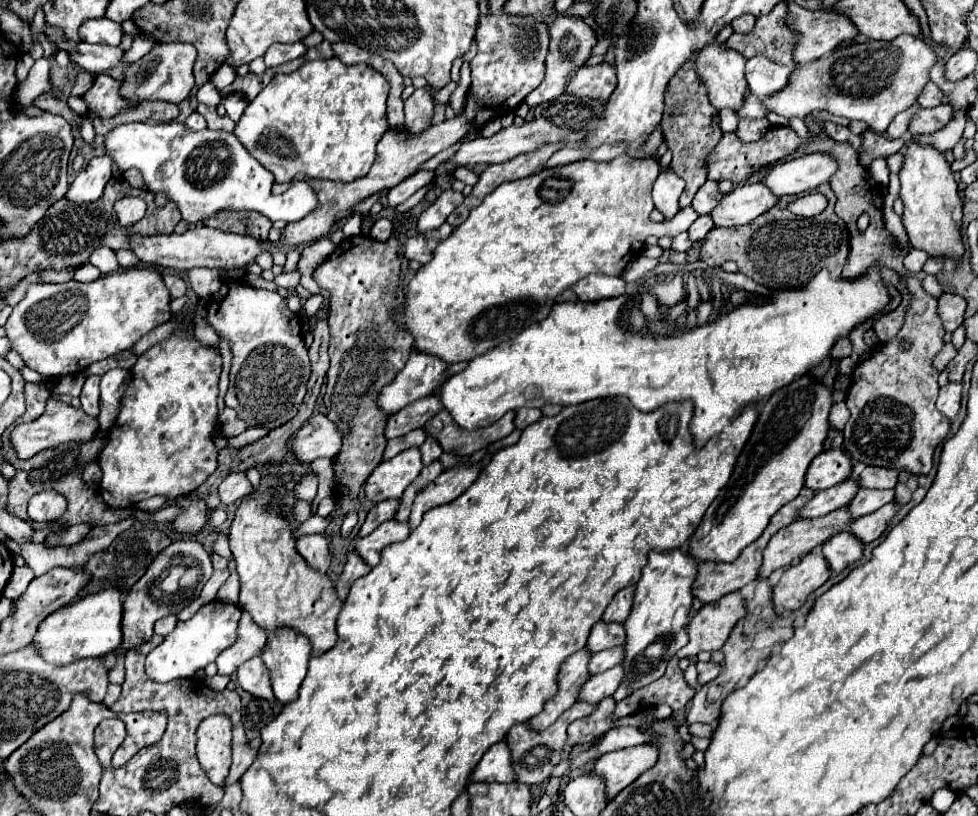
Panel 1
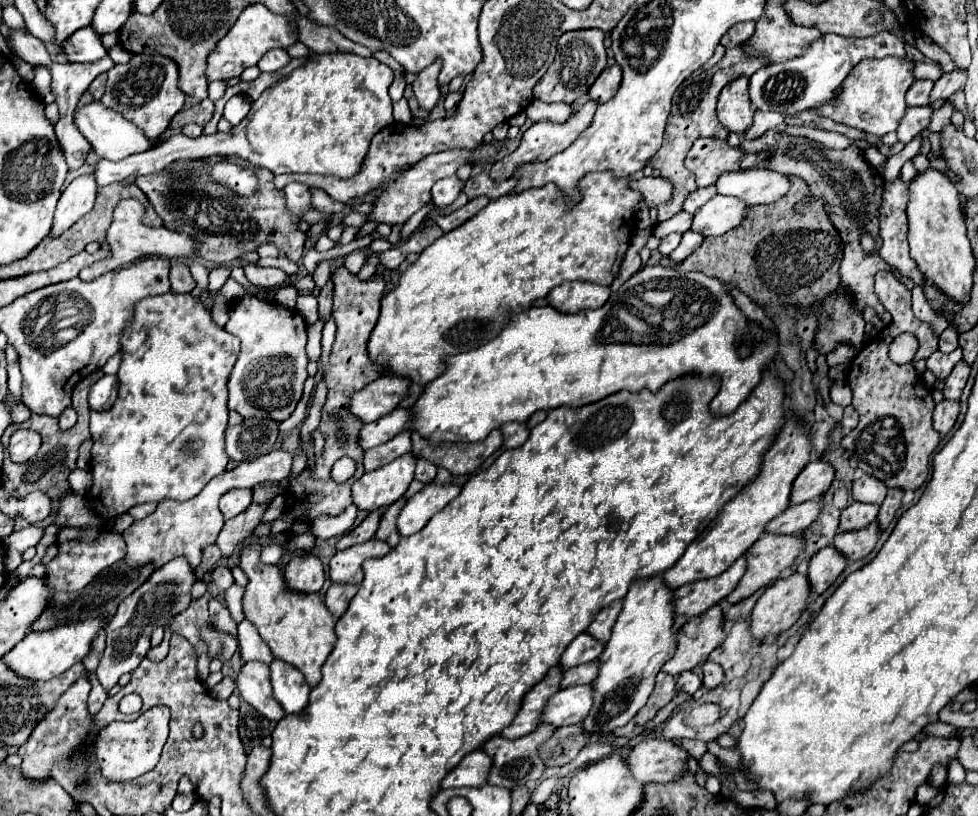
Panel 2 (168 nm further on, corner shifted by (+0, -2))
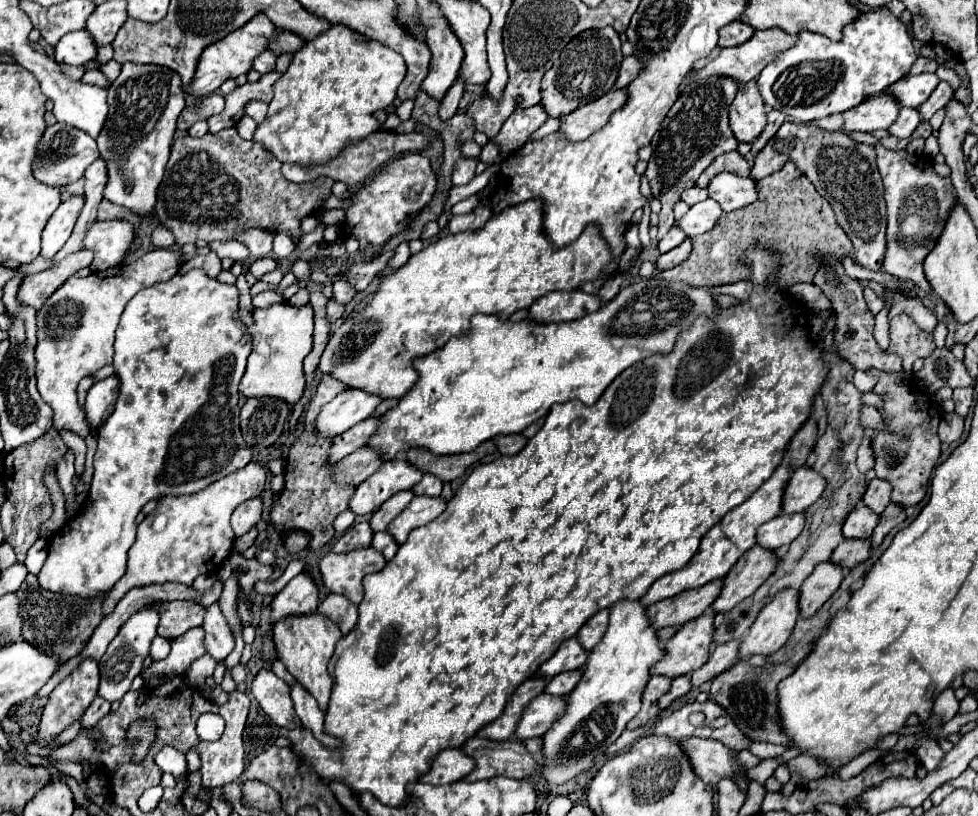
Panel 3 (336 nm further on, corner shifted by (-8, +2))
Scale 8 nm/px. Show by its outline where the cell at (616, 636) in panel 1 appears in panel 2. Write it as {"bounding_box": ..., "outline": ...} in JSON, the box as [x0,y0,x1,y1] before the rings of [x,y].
{"bounding_box":[559,634,605,670],"outline":[[[579,634],[565,650],[565,654],[561,654],[561,660],[559,664],[567,670],[567,668],[573,668],[577,664],[585,664],[589,660],[597,660],[597,656],[603,652],[605,644],[597,642],[593,636],[589,634]]]}

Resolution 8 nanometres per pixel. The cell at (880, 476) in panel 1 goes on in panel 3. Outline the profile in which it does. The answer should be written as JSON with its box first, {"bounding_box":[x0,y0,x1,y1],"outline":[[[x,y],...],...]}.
{"bounding_box":[863,478,891,514],"outline":[[[873,478],[863,494],[863,504],[869,506],[875,514],[881,514],[889,502],[891,502],[891,484],[887,480]]]}

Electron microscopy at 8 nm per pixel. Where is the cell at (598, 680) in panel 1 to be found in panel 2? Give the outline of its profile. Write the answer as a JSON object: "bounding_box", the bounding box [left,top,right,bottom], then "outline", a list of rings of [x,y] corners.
{"bounding_box":[543,686,593,728],"outline":[[[591,686],[565,688],[557,692],[553,700],[549,700],[549,708],[545,708],[543,724],[553,724],[555,728],[579,724],[587,716],[591,704],[593,704]]]}

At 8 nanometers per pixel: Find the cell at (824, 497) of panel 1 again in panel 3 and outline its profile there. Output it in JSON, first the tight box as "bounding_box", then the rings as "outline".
{"bounding_box":[757,514,805,550],"outline":[[[781,514],[757,530],[757,542],[769,550],[791,544],[805,528],[805,514]]]}

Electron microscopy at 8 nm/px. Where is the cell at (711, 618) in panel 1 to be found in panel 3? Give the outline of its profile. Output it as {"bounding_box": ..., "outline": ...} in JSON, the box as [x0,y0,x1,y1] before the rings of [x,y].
{"bounding_box":[653,608,715,678],"outline":[[[709,608],[703,616],[683,624],[677,634],[665,644],[665,660],[653,666],[653,674],[665,674],[677,678],[701,668],[709,658],[709,646],[713,642],[715,610]]]}

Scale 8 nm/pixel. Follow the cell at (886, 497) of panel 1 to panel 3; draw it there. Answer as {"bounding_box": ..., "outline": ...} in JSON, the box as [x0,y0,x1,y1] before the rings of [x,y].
{"bounding_box":[843,506,879,538],"outline":[[[867,506],[853,508],[843,524],[843,534],[845,538],[871,538],[877,522],[879,516],[871,508]]]}

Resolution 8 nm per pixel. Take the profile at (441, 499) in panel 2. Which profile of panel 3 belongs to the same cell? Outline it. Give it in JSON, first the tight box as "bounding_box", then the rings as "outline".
{"bounding_box":[387,496,447,544],"outline":[[[415,496],[411,500],[411,504],[387,526],[387,532],[399,544],[403,544],[413,528],[433,522],[445,508],[447,508],[447,500],[443,500],[441,496],[437,496],[437,498]]]}

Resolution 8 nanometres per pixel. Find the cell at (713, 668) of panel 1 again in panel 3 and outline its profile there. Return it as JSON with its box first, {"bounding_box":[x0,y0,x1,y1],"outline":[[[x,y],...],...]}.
{"bounding_box":[659,676,691,708],"outline":[[[677,676],[677,678],[673,680],[669,692],[661,698],[659,706],[661,706],[661,708],[667,708],[671,702],[675,702],[675,700],[681,698],[681,696],[685,696],[689,690],[691,690],[691,678],[689,678],[689,676]]]}

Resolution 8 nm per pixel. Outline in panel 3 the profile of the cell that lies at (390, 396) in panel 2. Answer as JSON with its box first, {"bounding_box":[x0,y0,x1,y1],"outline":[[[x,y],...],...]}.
{"bounding_box":[315,388,383,436],"outline":[[[349,388],[335,396],[329,404],[325,404],[325,408],[321,408],[321,414],[315,422],[315,430],[321,436],[337,436],[355,426],[357,422],[369,418],[381,402],[383,398],[377,394]]]}

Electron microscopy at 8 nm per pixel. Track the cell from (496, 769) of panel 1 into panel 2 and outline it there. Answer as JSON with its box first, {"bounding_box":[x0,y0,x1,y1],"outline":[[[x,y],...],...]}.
{"bounding_box":[441,752,491,788],"outline":[[[469,752],[441,782],[441,788],[459,788],[459,786],[481,786],[487,780],[491,760],[485,752]]]}

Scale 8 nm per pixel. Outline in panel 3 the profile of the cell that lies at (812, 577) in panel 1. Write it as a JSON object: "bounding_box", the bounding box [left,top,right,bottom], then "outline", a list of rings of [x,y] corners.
{"bounding_box":[741,588,799,656],"outline":[[[783,588],[769,604],[763,606],[749,634],[741,642],[741,656],[769,656],[777,652],[787,638],[799,616],[799,590]]]}

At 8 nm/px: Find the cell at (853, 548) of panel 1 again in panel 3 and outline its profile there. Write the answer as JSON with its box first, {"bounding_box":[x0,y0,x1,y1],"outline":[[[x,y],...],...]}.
{"bounding_box":[799,560,843,618],"outline":[[[831,560],[821,562],[815,566],[813,574],[803,582],[801,586],[801,598],[799,598],[799,610],[801,616],[809,618],[813,616],[839,588],[843,580],[843,568],[833,564]]]}

